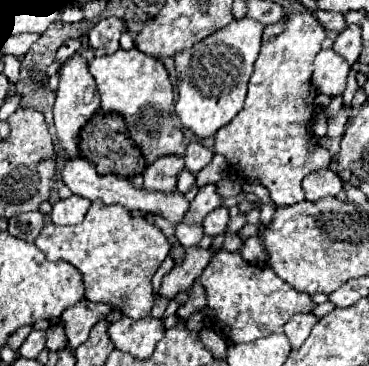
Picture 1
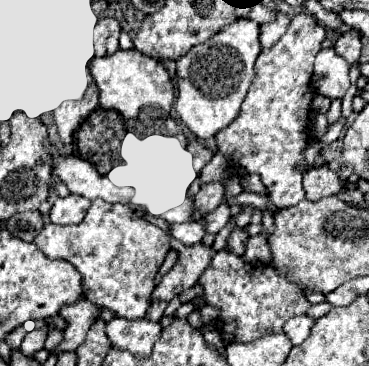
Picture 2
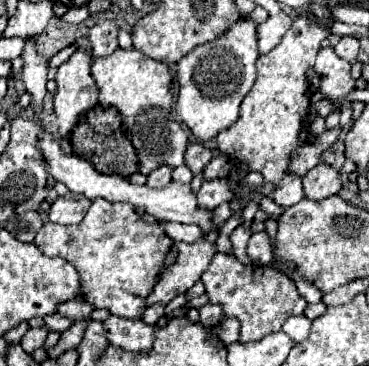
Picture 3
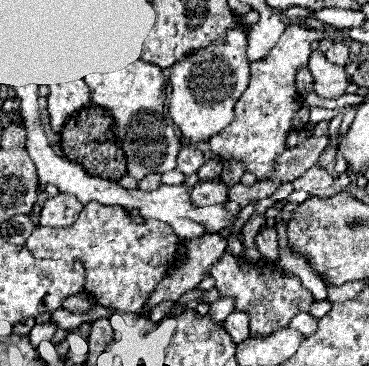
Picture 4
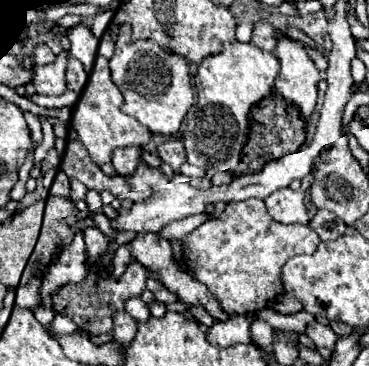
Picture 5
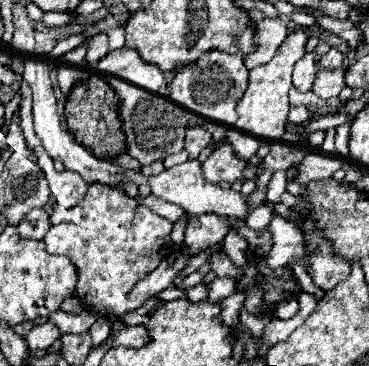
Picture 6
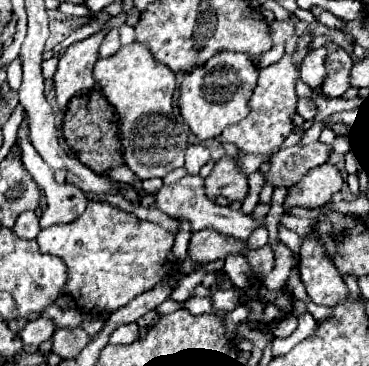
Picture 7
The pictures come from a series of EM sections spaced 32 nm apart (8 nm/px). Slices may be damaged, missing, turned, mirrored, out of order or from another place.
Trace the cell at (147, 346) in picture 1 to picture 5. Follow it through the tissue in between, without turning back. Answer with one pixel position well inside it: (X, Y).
(226, 334)

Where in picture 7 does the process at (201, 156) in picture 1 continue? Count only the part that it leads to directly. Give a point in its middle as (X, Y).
(197, 156)

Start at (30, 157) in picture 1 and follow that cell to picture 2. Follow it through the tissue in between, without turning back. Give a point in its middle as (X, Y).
(20, 179)

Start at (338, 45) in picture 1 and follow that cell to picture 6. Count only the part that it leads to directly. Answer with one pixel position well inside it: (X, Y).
(333, 60)

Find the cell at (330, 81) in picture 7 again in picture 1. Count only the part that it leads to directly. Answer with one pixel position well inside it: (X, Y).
(331, 72)

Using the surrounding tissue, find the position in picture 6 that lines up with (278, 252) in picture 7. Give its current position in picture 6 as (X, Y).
(280, 231)

